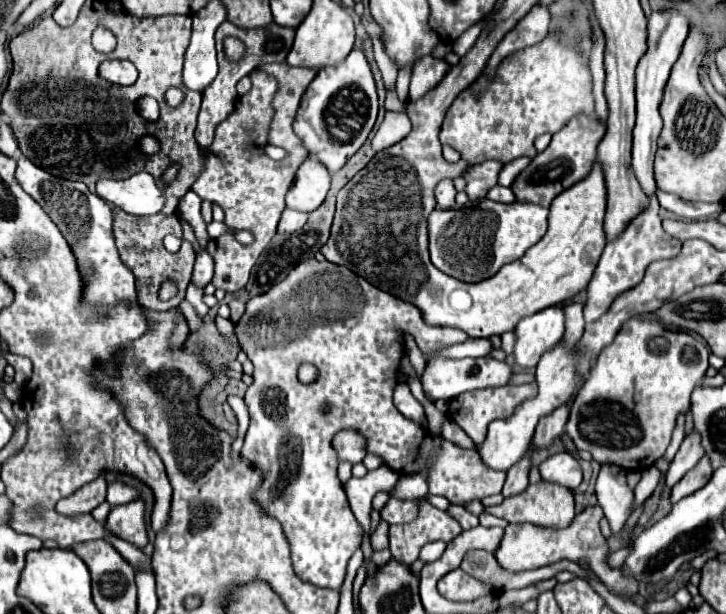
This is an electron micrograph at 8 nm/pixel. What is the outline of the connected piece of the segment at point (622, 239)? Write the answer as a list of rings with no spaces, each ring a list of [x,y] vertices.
[[[648,197],[646,213],[640,213],[634,221],[630,221],[630,225],[614,241],[606,243],[604,253],[598,261],[596,271],[594,271],[594,277],[588,285],[588,299],[586,299],[586,307],[584,307],[586,321],[596,321],[598,317],[602,317],[608,311],[610,303],[620,293],[636,287],[642,281],[642,269],[646,265],[650,265],[652,261],[658,261],[658,259],[672,259],[680,253],[682,241],[670,237],[662,229],[658,209],[660,209],[660,205],[658,205],[656,197]]]

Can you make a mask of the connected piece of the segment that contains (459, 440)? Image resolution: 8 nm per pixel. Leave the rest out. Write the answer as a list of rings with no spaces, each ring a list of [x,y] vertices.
[[[446,419],[446,423],[444,423],[442,437],[448,439],[448,441],[452,441],[452,443],[456,443],[456,445],[460,445],[460,447],[466,447],[466,449],[474,447],[474,441],[454,421],[450,421],[450,419]]]

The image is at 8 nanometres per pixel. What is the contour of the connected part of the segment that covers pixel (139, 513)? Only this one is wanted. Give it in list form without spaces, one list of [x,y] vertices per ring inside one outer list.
[[[130,501],[126,505],[112,507],[104,523],[104,529],[116,537],[126,537],[126,541],[142,549],[148,543],[146,525],[144,525],[144,503]]]

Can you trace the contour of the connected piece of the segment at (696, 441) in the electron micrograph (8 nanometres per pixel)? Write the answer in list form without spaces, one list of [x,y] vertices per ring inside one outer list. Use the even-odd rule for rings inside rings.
[[[692,431],[690,435],[684,437],[676,457],[670,463],[670,469],[666,473],[666,487],[674,487],[686,471],[690,471],[702,457],[702,443],[698,437],[698,431]]]

